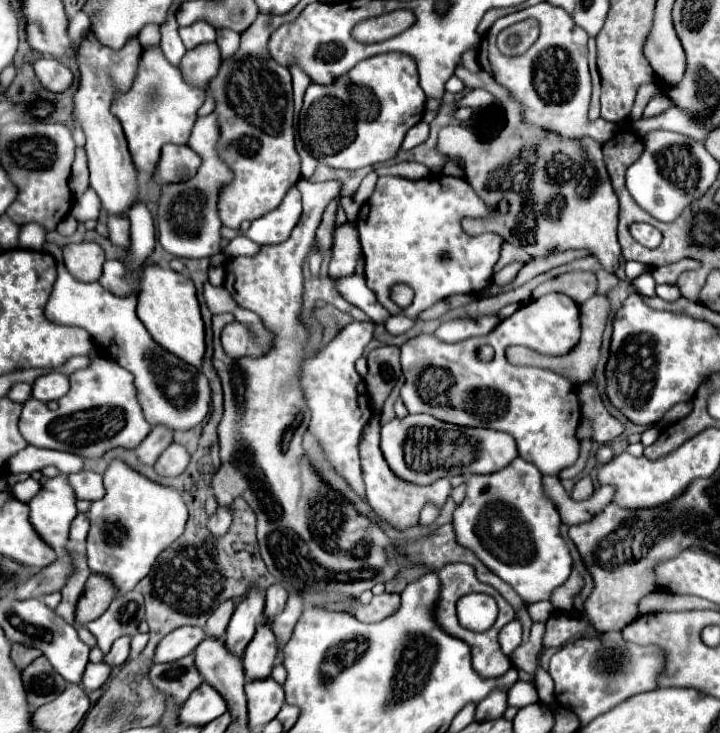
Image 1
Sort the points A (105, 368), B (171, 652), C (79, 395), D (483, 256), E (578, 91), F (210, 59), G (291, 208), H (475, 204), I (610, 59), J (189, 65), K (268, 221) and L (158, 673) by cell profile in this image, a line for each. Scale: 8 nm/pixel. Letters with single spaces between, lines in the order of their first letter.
A C
B
D H
E
F J
G K
I
L

